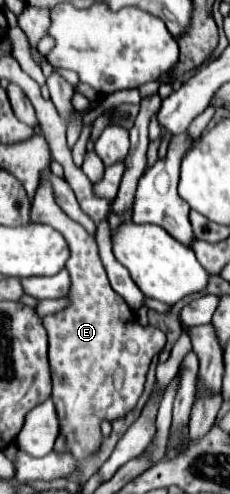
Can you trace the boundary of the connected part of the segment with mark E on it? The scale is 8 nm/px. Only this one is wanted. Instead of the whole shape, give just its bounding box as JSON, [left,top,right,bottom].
[32,179,166,459]

